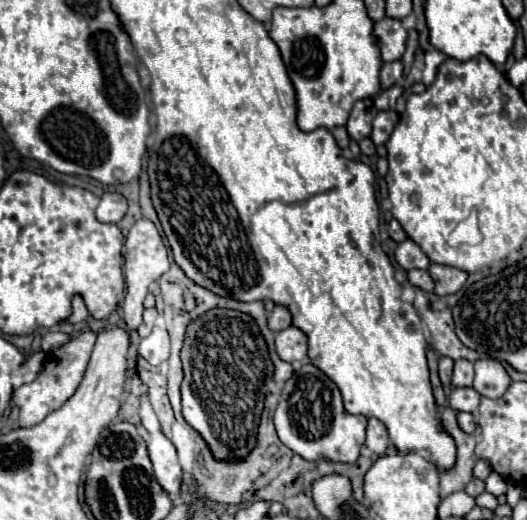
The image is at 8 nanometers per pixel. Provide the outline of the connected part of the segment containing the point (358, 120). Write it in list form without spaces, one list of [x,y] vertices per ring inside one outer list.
[[[370,98],[356,102],[356,106],[352,108],[352,114],[350,114],[348,122],[346,122],[346,130],[348,130],[350,138],[358,142],[358,140],[370,136],[372,120],[374,120],[376,114],[378,114],[378,110],[374,108]]]

